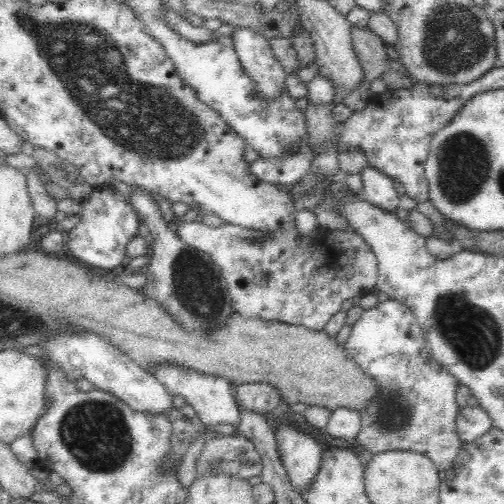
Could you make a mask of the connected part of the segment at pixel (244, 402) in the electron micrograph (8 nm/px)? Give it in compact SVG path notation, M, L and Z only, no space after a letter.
M265 383L238 384L233 394L241 406L260 415L270 413L283 402L278 391Z

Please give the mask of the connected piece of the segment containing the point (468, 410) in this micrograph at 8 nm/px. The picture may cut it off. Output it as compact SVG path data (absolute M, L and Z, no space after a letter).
M466 405L459 410L456 420L456 432L463 443L480 438L492 426L492 419L489 414L479 406Z

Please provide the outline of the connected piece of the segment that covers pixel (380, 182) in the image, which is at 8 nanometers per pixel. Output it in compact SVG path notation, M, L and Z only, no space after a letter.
M370 166L362 170L361 176L364 189L358 197L390 213L399 208L401 196L394 188L394 180Z

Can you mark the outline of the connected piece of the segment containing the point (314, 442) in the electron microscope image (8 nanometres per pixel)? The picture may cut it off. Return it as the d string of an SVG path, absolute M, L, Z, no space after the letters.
M280 424L278 430L274 430L274 438L292 488L304 495L322 462L323 450L318 439L287 424Z

